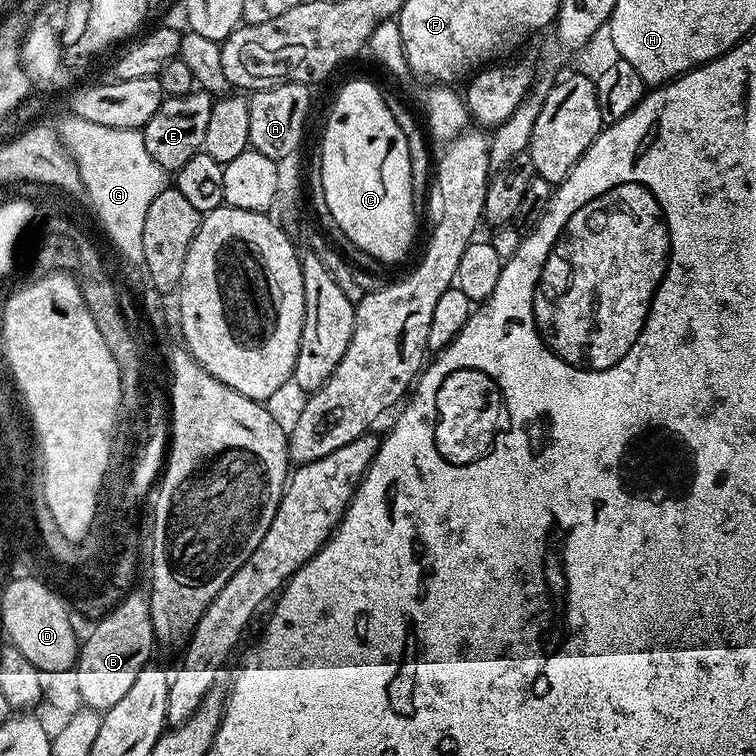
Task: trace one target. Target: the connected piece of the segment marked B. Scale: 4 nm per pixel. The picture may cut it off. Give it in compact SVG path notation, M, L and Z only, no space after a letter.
M129 594L115 608L103 613L88 637L83 637L78 648L74 669L78 674L83 707L101 714L122 698L134 686L134 678L153 659L152 615L148 609L148 596Z

